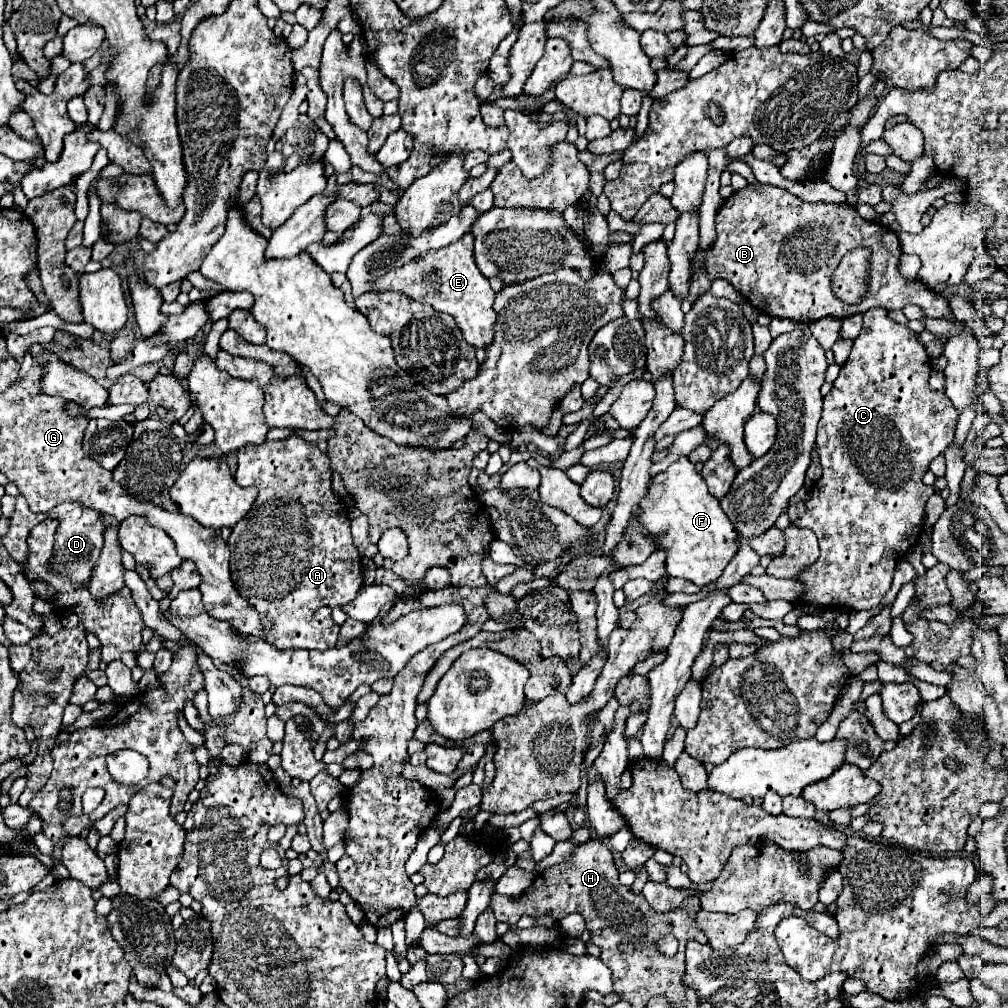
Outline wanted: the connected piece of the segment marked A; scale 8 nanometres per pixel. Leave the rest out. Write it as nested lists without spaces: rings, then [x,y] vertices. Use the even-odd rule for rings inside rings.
[[[292,436],[286,440],[276,440],[276,442],[266,442],[266,444],[246,444],[238,450],[238,470],[236,470],[236,482],[240,486],[256,486],[258,488],[258,496],[254,500],[254,508],[246,514],[246,520],[240,520],[234,528],[232,534],[228,538],[228,548],[232,552],[230,556],[230,572],[232,572],[232,580],[236,584],[238,592],[254,592],[250,596],[250,604],[260,612],[262,622],[266,624],[266,640],[270,644],[274,644],[276,648],[316,648],[316,650],[328,650],[336,646],[338,640],[338,632],[340,626],[332,620],[330,612],[332,606],[340,606],[340,604],[348,604],[356,598],[358,590],[362,588],[362,564],[360,564],[360,554],[356,550],[356,546],[352,544],[352,534],[350,534],[350,518],[346,512],[344,502],[332,492],[332,466],[330,466],[330,458],[328,454],[320,452],[320,448],[312,442],[306,442],[300,436]]]

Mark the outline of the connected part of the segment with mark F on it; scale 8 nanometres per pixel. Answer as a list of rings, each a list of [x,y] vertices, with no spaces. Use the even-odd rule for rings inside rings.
[[[680,458],[666,472],[650,480],[648,494],[640,502],[638,512],[638,530],[658,538],[660,550],[666,552],[668,576],[672,578],[684,578],[696,586],[712,584],[722,576],[726,564],[738,550],[738,530],[724,516],[720,502],[708,492],[704,478],[688,458]]]

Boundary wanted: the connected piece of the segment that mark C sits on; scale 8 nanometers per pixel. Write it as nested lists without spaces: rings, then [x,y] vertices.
[[[870,308],[864,314],[864,328],[852,346],[848,362],[842,366],[840,376],[834,382],[834,390],[828,396],[824,396],[824,410],[822,410],[822,418],[818,424],[818,438],[816,438],[816,448],[818,448],[820,464],[822,464],[824,472],[822,472],[822,478],[814,484],[812,496],[806,502],[804,516],[794,522],[796,526],[812,528],[812,532],[818,536],[818,542],[820,542],[820,558],[800,576],[800,582],[806,586],[806,592],[802,594],[800,602],[814,602],[824,608],[842,608],[842,606],[854,608],[854,610],[876,608],[880,604],[882,596],[890,590],[896,562],[918,544],[918,538],[924,528],[924,506],[926,506],[926,500],[934,494],[934,488],[926,486],[922,482],[922,476],[926,474],[934,456],[940,456],[952,444],[954,430],[958,424],[958,410],[954,410],[954,406],[950,404],[944,390],[930,388],[928,378],[930,378],[930,360],[924,350],[924,344],[920,342],[920,334],[910,330],[908,326],[902,326],[902,324],[890,320],[886,308]]]

